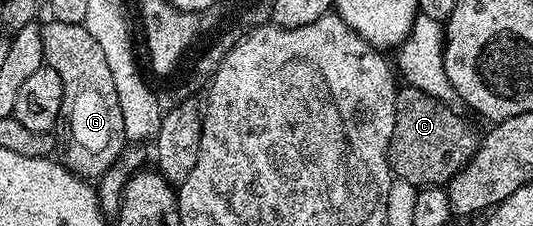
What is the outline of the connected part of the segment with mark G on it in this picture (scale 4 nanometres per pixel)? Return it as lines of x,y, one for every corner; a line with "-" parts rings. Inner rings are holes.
58,19
41,27
45,63
63,81
64,122
69,122
69,135
73,143
85,155
64,156
63,162
73,174
86,181
100,180
115,162
114,156
101,155
123,135
123,109
119,109
119,93
115,93
115,77
111,77
111,65
99,49
99,41
91,37
84,23
64,23

